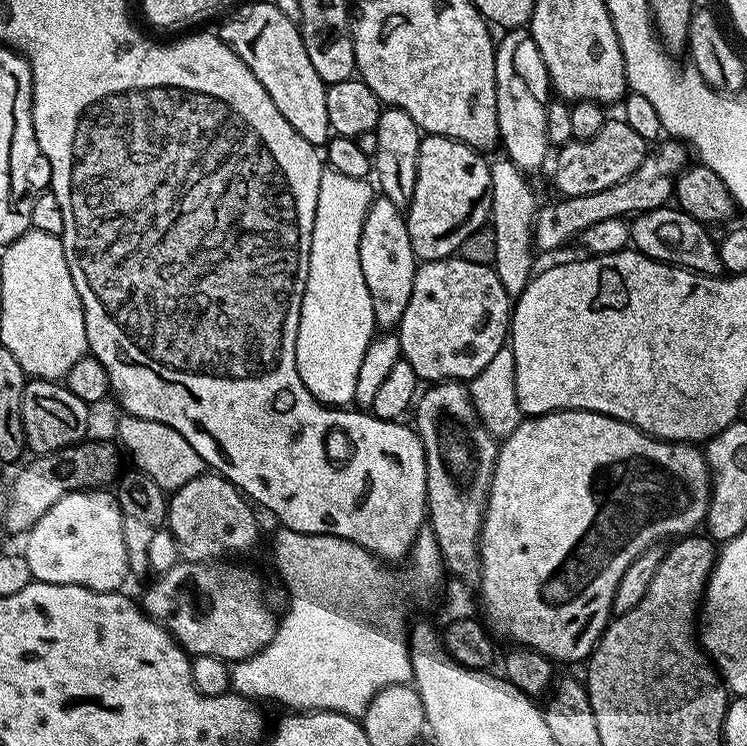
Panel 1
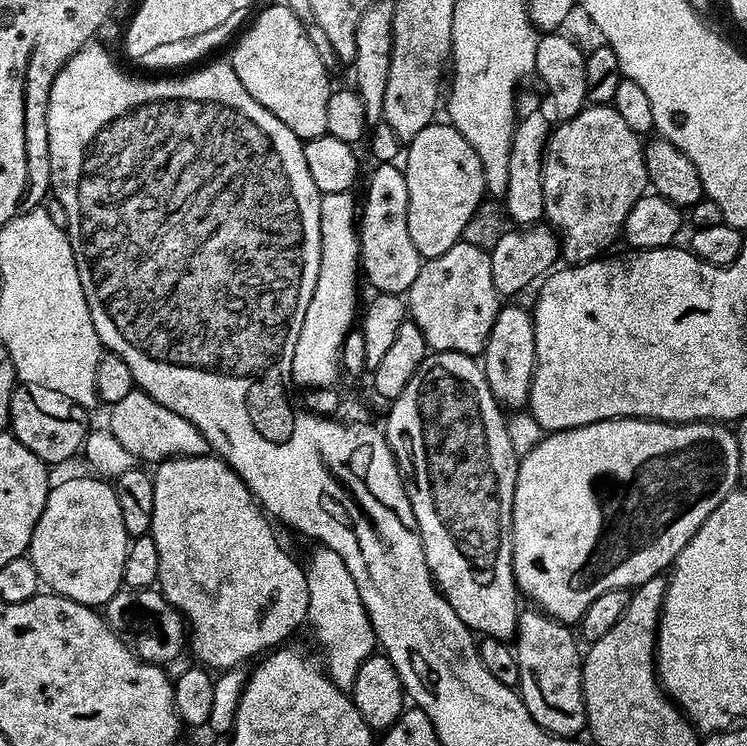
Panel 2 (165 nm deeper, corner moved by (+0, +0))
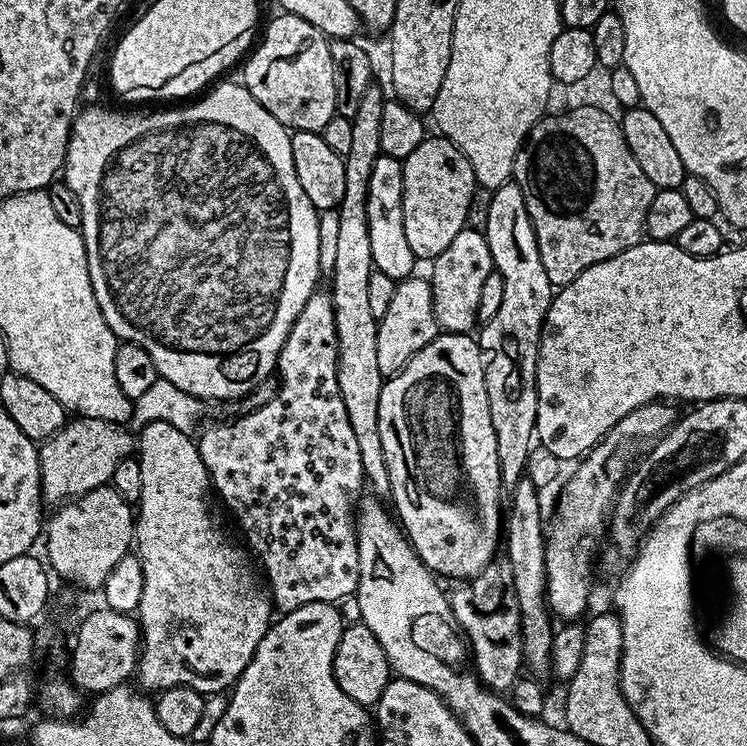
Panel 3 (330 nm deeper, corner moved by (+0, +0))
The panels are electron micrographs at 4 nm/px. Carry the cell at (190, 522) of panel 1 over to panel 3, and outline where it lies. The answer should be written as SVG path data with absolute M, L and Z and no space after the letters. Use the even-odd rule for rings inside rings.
M150 422L142 429L139 429L136 438L136 459L139 462L139 470L142 471L142 494L138 501L138 511L134 516L134 552L142 562L142 602L138 613L141 639L140 659L134 673L135 679L137 681L140 679L141 686L139 685L139 687L141 689L156 688L155 690L163 690L184 684L188 688L193 688L205 694L223 693L225 690L231 689L235 685L236 679L244 673L246 666L251 662L258 650L258 642L262 642L262 638L272 627L274 623L272 597L265 581L262 579L261 573L254 567L249 553L239 543L236 545L228 537L227 530L220 525L220 520L216 517L215 510L212 509L214 489L205 463L202 462L199 445L195 442L195 439L189 433L178 430L168 422Z

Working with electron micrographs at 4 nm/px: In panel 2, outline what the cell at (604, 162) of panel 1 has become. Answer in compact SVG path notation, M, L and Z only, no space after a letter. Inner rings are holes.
M588 104L574 118L569 120L560 120L559 123L551 129L548 145L544 148L544 165L542 166L542 202L544 203L544 220L558 233L560 237L560 254L563 263L568 266L585 264L588 260L595 260L603 257L609 251L608 248L617 239L621 239L624 231L624 222L634 204L649 191L648 175L644 165L644 144L642 143L641 133L630 130L626 126L626 121L618 115L618 110L614 110L611 104Z

